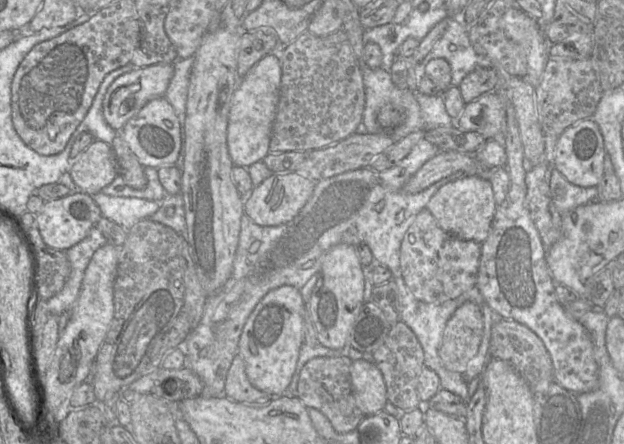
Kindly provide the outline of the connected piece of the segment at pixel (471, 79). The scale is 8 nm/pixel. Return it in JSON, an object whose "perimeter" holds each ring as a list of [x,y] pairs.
{"perimeter":[[[478,65],[463,78],[458,88],[463,101],[468,104],[484,94],[496,91],[498,74],[489,65]]]}

